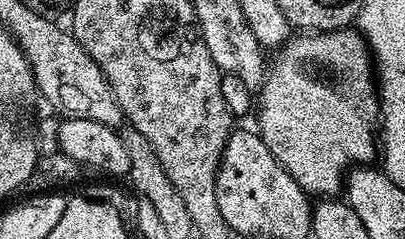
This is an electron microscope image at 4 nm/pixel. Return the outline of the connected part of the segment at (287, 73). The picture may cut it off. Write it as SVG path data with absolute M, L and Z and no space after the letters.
M345 27L342 29L333 29L330 33L321 33L319 31L308 31L303 35L289 36L284 42L282 48L275 54L276 57L267 62L264 71L264 82L261 83L258 90L258 108L255 110L256 117L255 128L258 130L260 137L270 147L270 155L278 159L278 163L283 167L292 178L302 187L305 193L316 199L332 199L337 196L336 193L345 188L346 174L353 167L364 167L369 163L375 162L378 157L378 122L380 120L380 95L378 92L378 77L374 72L374 61L370 56L370 50L364 36L355 28Z

